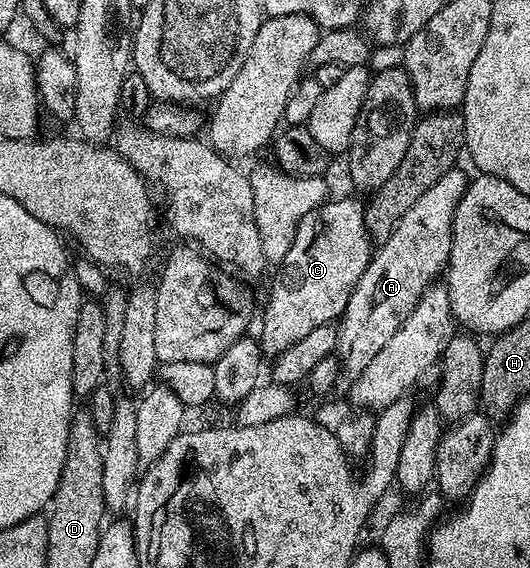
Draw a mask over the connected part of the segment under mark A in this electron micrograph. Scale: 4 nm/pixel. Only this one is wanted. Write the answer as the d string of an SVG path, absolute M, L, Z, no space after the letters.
M461 168L449 169L436 184L425 190L425 194L421 194L421 198L417 198L417 202L413 202L405 218L397 222L397 230L389 234L385 243L378 245L365 274L361 274L337 321L337 357L344 385L354 384L361 370L373 362L385 342L401 330L401 322L409 318L423 291L444 275L447 262L451 259L451 227L455 211L469 183L469 176Z

